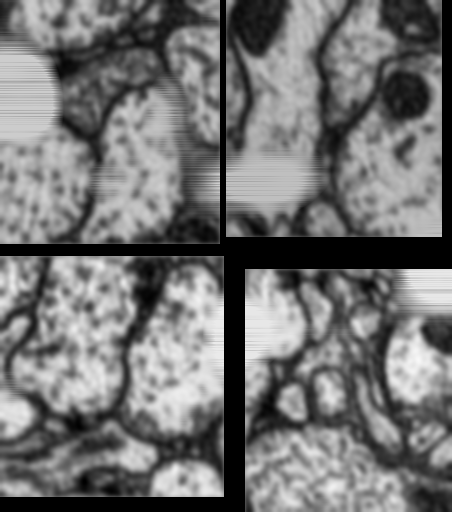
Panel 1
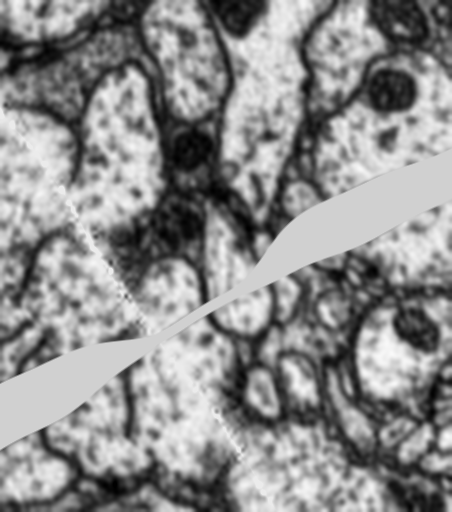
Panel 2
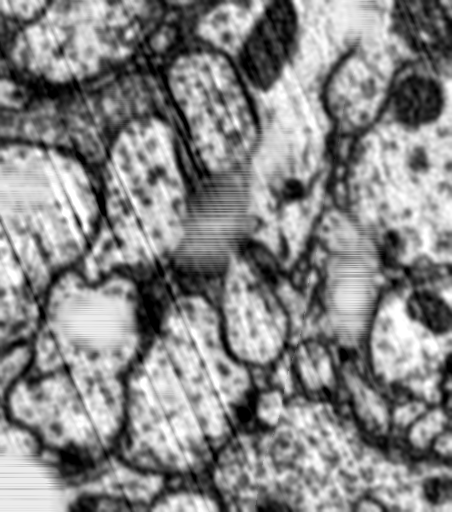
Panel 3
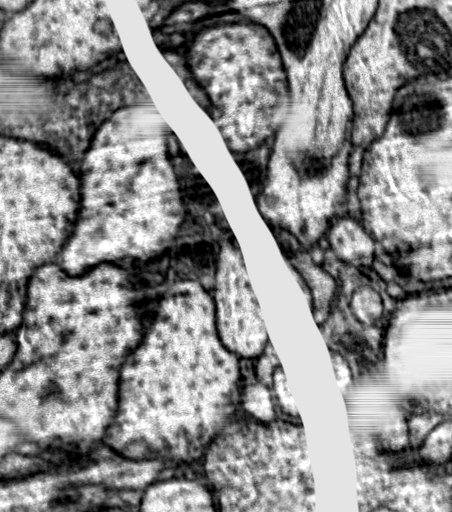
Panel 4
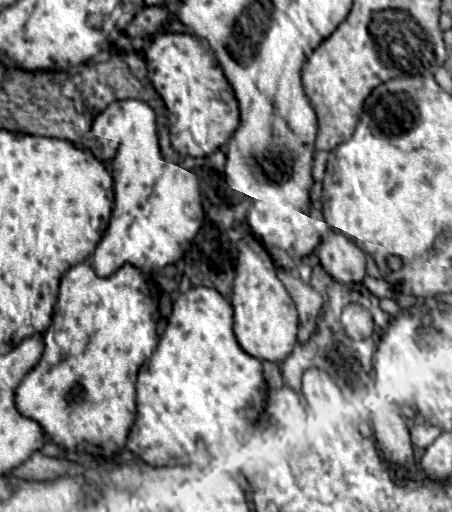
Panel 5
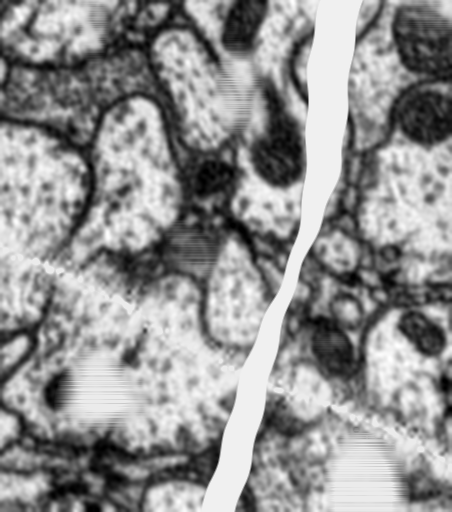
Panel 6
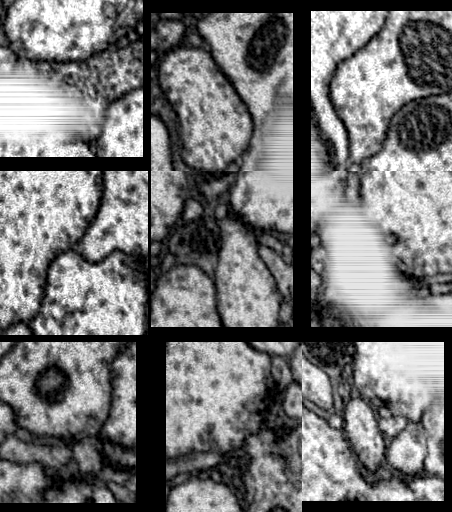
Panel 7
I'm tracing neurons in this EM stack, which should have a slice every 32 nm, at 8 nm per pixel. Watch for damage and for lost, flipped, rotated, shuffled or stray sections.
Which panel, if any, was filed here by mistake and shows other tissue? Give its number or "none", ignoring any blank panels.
none

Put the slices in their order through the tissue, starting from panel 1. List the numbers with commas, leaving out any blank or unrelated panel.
1, 2, 3, 4, 5, 6, 7

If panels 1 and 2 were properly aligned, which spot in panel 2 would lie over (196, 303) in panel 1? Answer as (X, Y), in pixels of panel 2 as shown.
(176, 297)

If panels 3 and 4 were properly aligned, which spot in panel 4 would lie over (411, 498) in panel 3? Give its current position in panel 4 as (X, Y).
(429, 506)

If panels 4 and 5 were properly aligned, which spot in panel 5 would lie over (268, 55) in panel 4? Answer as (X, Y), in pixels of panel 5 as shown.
(211, 66)

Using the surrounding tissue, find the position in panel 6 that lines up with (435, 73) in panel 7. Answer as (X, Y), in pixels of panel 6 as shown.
(429, 61)

